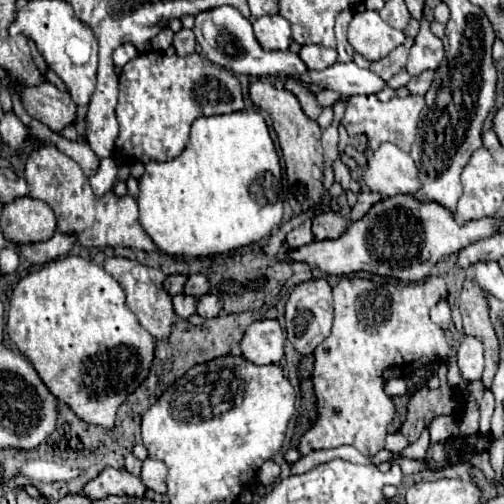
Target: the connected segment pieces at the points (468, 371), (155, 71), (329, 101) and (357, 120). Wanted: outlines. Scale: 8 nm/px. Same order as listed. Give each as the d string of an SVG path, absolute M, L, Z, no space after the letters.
M464 337L464 341L460 343L458 351L458 369L464 381L472 383L482 379L482 371L484 371L484 349L482 343L476 337Z
M144 51L136 59L128 61L120 71L120 97L116 107L116 117L120 123L120 135L116 141L116 149L124 153L124 159L128 163L142 161L148 163L152 159L156 161L170 161L178 157L184 147L188 145L190 127L200 115L222 115L222 113L234 113L244 109L244 97L242 87L236 81L234 73L208 61L200 53L192 53L186 57L168 55L160 51Z
M320 91L318 93L318 101L320 101L320 105L324 105L324 107L332 107L336 101L346 101L346 97L342 97L340 93L336 93L336 91Z
M352 95L348 97L348 103L346 103L346 113L342 117L342 125L346 127L348 135L354 137L354 135L366 135L368 137L368 149L366 151L358 151L354 147L346 147L346 153L360 165L364 167L366 165L366 159L372 151L378 149L380 143L384 141L390 141L394 145L398 145L402 151L408 153L412 141L416 139L416 129L418 129L418 119L420 119L420 111L424 107L424 97L418 97L418 95L408 95L408 97L394 97L386 103L378 101L376 95Z

